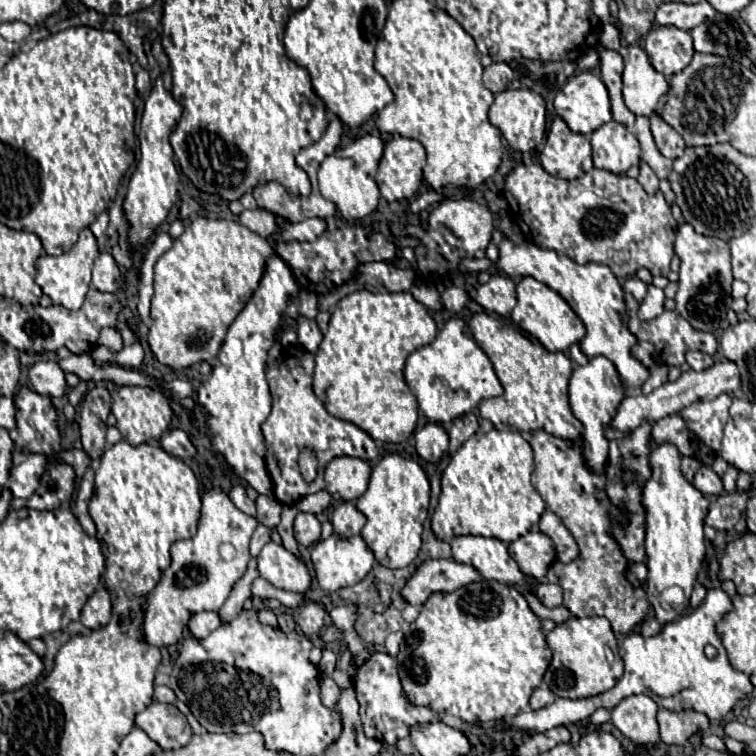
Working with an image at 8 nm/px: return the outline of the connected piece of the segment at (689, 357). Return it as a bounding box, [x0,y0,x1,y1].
[686,352,714,370]

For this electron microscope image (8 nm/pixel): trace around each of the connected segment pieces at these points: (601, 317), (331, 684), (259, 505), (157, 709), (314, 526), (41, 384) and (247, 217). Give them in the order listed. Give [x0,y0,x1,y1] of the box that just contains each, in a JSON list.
[[498,238,650,388],[320,678,340,710],[256,496,282,526],[136,702,192,750],[294,512,320,546],[28,362,68,398],[238,210,276,236]]

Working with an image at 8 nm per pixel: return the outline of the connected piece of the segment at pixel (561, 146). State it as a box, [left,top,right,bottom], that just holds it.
[540,116,592,180]

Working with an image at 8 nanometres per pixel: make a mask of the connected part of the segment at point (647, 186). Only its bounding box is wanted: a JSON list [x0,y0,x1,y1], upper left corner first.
[638,162,658,194]

